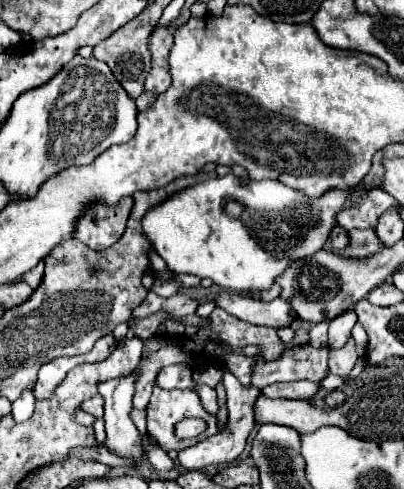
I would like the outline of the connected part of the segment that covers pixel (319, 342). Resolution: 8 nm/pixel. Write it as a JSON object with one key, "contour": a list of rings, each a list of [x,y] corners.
{"contour":[[[328,322],[315,324],[309,331],[309,345],[313,348],[324,348],[328,346]]]}

